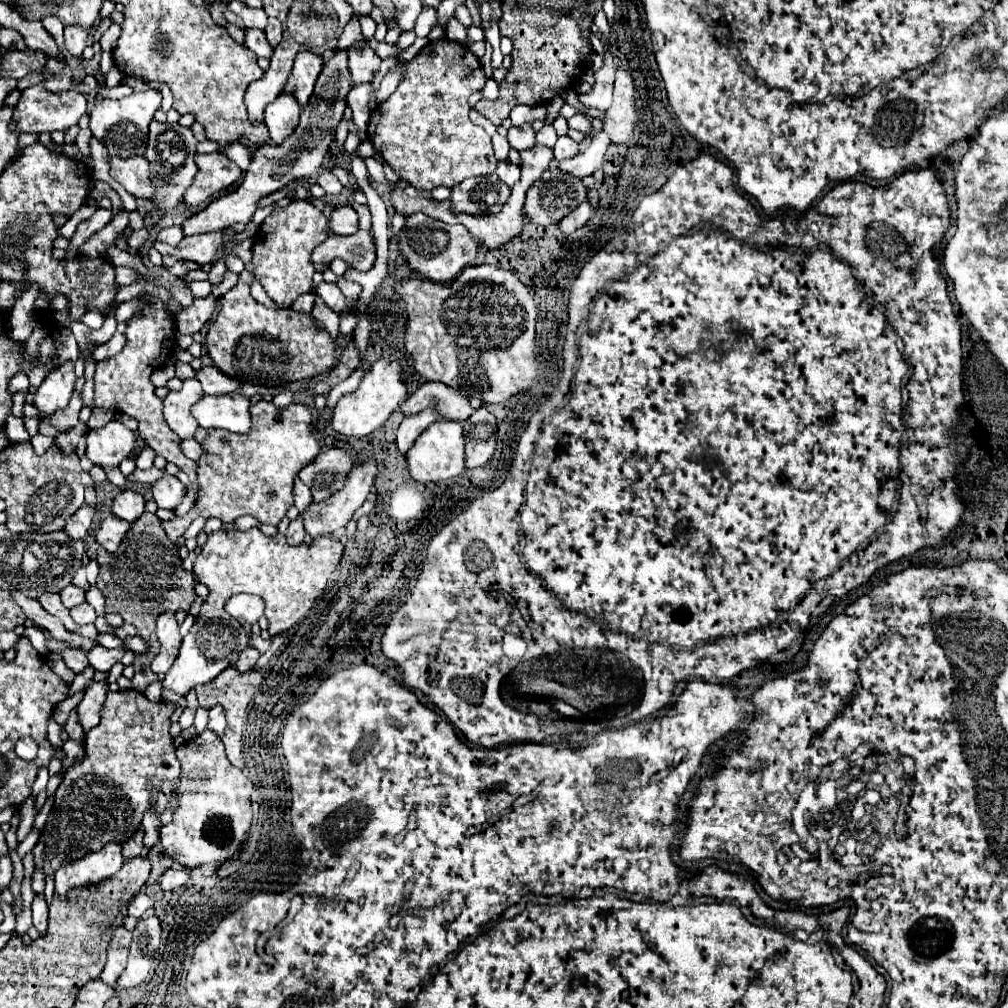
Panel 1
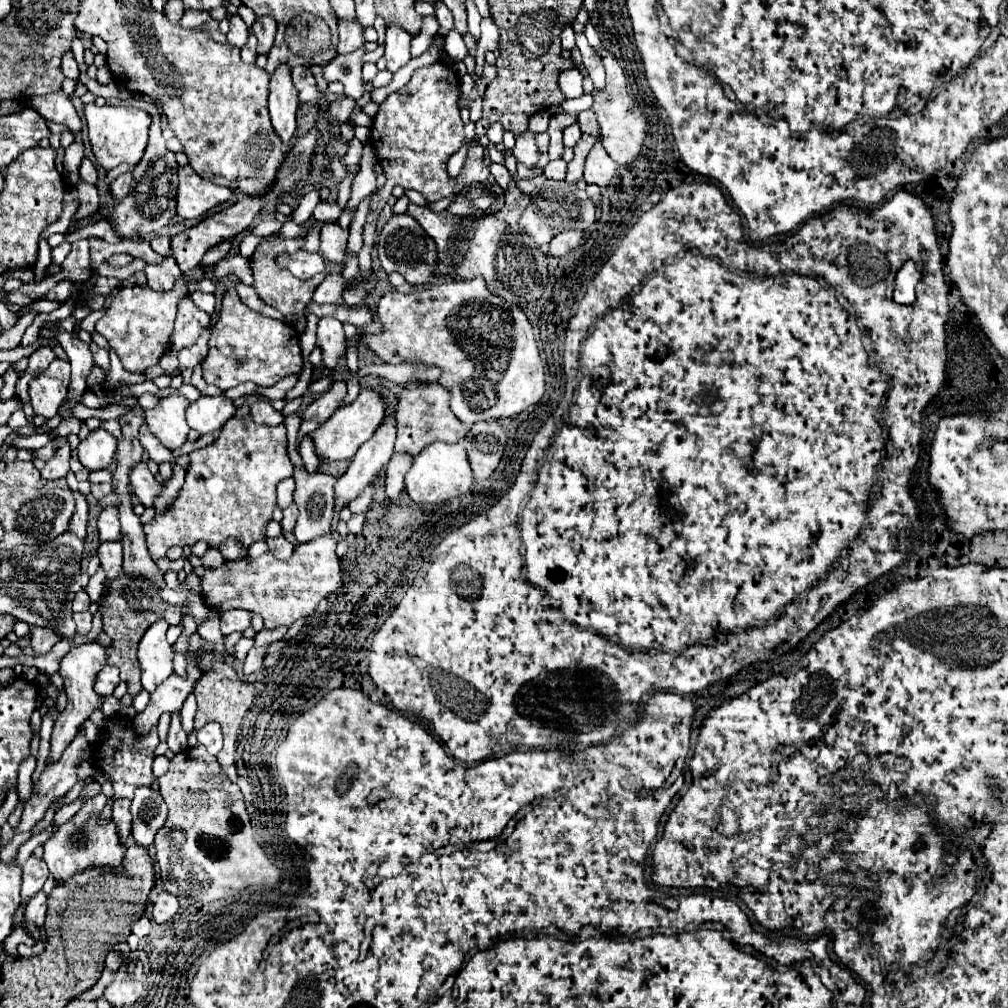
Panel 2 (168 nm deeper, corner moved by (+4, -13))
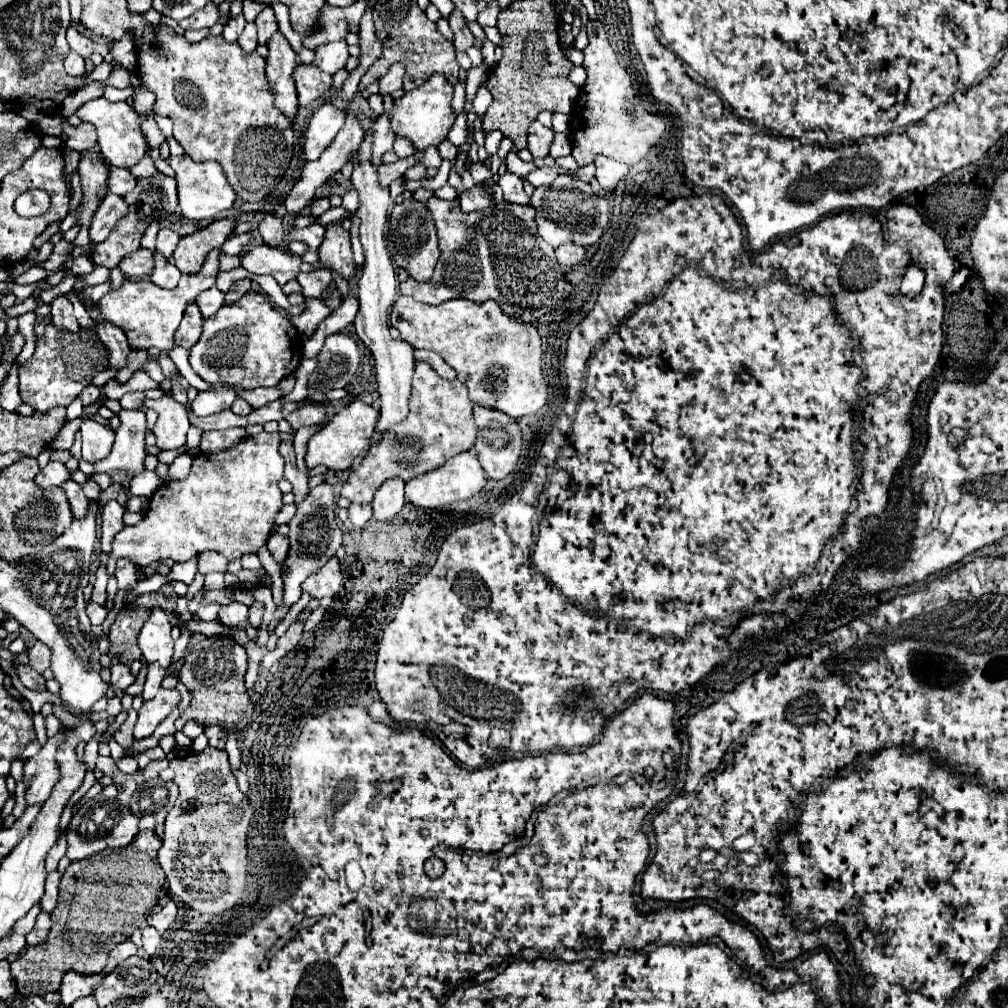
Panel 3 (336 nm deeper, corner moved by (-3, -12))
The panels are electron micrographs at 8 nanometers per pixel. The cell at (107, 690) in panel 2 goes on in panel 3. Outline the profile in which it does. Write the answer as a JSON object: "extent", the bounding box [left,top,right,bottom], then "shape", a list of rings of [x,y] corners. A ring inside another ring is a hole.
{"extent":[110,665,134,693],"shape":[[[112,665],[110,667],[110,671],[112,671],[112,679],[110,679],[110,683],[112,683],[112,687],[120,693],[120,691],[126,691],[132,683],[134,683],[134,675],[130,673],[130,669],[126,667],[126,665]]]}

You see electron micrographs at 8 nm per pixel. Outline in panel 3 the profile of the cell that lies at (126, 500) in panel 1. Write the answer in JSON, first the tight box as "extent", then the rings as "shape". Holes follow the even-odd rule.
{"extent":[102,501,124,553],"shape":[[[110,501],[102,507],[102,551],[110,553],[110,545],[112,539],[116,537],[116,533],[120,533],[120,529],[124,529],[124,507],[118,501]]]}

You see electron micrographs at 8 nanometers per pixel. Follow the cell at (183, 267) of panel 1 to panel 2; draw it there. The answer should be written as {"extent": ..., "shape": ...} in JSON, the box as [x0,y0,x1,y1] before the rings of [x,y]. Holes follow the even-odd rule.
{"extent":[145,256,183,292],"shape":[[[167,256],[161,264],[147,264],[145,266],[145,274],[147,274],[147,284],[153,288],[153,290],[161,290],[161,292],[167,292],[173,288],[175,280],[183,274],[177,266],[177,262]]]}

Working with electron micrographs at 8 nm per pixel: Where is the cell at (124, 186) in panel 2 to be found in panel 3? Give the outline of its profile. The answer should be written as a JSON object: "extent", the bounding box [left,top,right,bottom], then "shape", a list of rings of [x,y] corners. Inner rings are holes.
{"extent":[108,167,136,197],"shape":[[[110,167],[110,175],[108,175],[108,187],[114,195],[124,197],[126,193],[130,193],[136,187],[136,177],[128,171],[128,169],[118,169],[118,167]]]}

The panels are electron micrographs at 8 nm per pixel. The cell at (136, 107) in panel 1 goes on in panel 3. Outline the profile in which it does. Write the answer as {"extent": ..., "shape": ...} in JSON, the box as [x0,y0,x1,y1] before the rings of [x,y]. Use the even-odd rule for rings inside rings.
{"extent":[76,99,150,167],"shape":[[[92,99],[88,103],[84,103],[76,115],[82,119],[82,121],[88,121],[96,127],[98,131],[98,145],[100,145],[100,151],[104,155],[104,159],[112,165],[112,167],[132,167],[136,165],[140,159],[144,159],[150,151],[148,147],[148,139],[144,137],[142,129],[140,129],[140,123],[142,123],[142,117],[128,105],[128,103],[110,103],[106,99]]]}

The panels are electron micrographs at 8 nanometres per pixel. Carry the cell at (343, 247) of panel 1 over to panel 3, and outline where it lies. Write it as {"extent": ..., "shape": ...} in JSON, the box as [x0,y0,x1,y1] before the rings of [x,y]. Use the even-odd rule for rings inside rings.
{"extent":[242,245,302,285],"shape":[[[254,245],[246,251],[242,267],[254,275],[272,275],[278,285],[286,285],[300,273],[302,257],[290,249],[270,249],[268,245]]]}

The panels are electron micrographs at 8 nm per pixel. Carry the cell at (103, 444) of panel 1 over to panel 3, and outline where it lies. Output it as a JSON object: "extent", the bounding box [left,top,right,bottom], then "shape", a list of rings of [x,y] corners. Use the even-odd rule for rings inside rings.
{"extent":[82,421,114,463],"shape":[[[84,421],[82,427],[82,459],[88,463],[96,463],[104,459],[114,443],[114,431],[96,421]]]}

